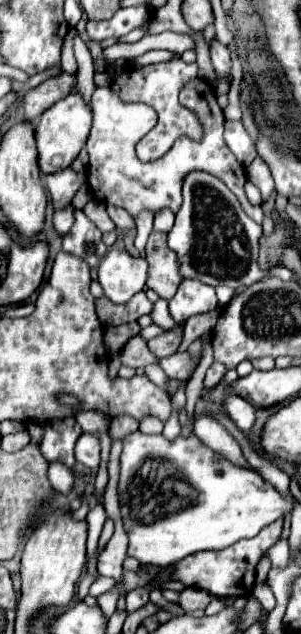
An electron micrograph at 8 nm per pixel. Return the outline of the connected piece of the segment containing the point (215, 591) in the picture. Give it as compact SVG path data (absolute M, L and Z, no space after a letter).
M277 519L275 523L263 527L263 531L255 535L253 539L243 539L223 551L203 551L203 553L187 555L177 565L171 565L169 579L181 581L185 587L203 589L221 599L223 597L249 597L255 585L255 565L259 557L279 541L281 529L283 529L283 519Z

